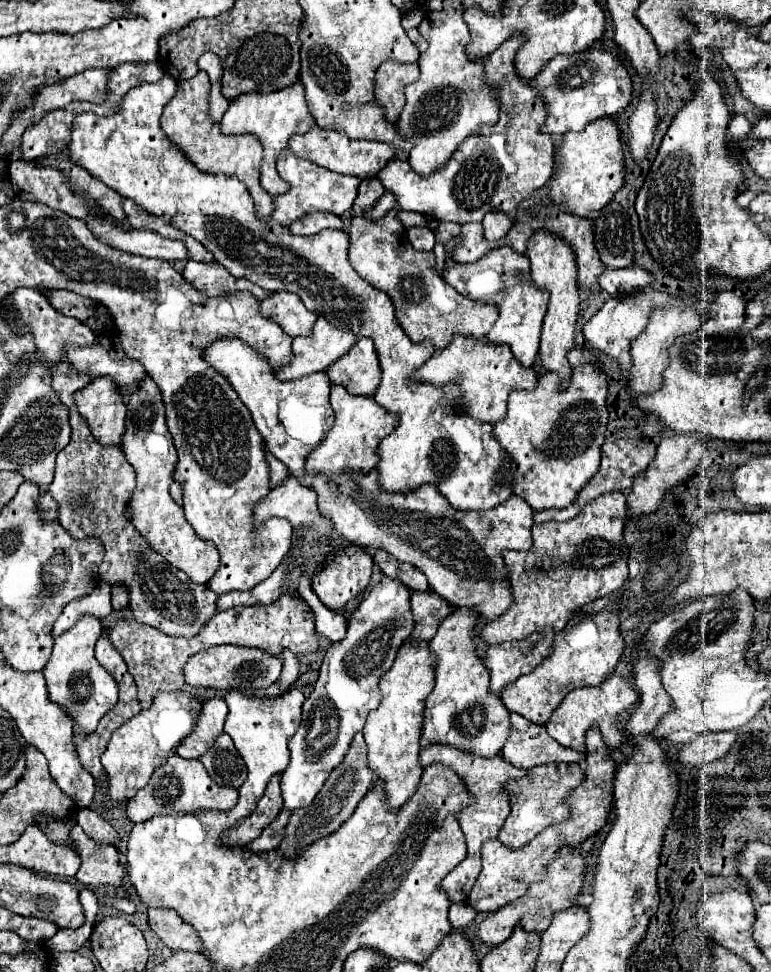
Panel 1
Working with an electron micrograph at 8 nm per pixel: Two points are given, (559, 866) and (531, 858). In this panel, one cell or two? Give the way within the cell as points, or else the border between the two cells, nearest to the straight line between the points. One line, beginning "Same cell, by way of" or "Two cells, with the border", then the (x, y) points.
Two cells, with the border (529, 886), (533, 882), (539, 882), (543, 874), (547, 873), (547, 864), (549, 864), (551, 857), (561, 847), (565, 845), (567, 847), (579, 848)

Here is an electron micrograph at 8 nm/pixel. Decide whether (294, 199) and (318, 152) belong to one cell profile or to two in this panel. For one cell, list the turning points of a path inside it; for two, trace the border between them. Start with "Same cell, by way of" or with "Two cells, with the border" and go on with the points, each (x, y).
Two cells, with the border (288, 147), (297, 156), (315, 162), (315, 164), (323, 168), (341, 174), (357, 176), (357, 178), (362, 179)

